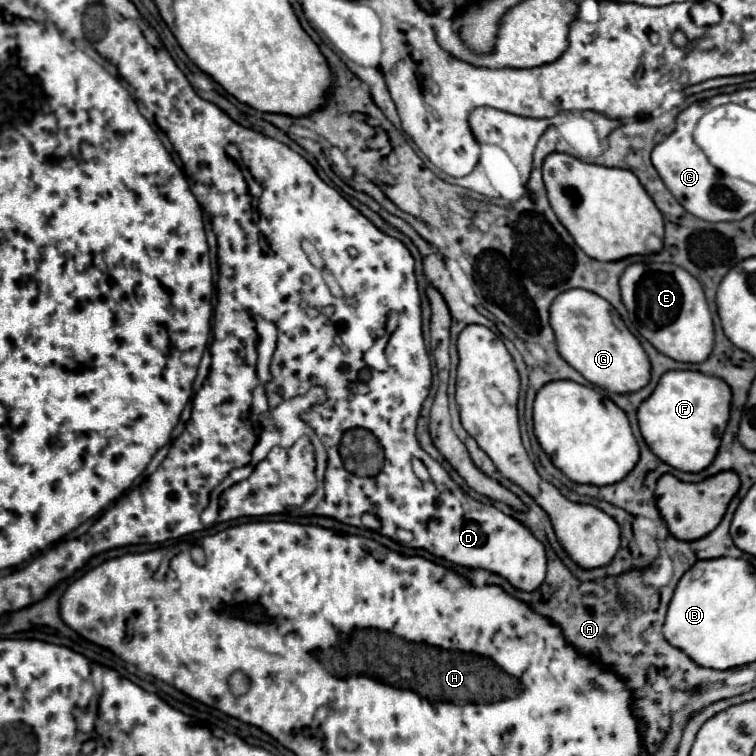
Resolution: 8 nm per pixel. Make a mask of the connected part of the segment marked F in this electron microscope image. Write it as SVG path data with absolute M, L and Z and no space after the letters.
M692 370L666 372L654 392L640 404L638 422L648 448L668 466L702 472L714 460L730 414L730 388L724 380Z

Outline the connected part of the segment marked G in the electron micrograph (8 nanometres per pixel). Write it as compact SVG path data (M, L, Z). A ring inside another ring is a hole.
M572 288L558 294L550 306L550 326L556 336L558 354L578 370L590 384L614 394L640 390L650 380L650 362L638 338L616 322L614 308L590 290Z

